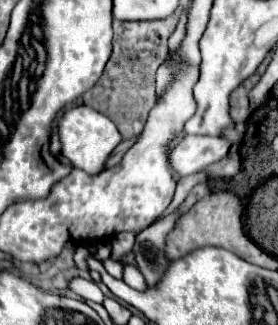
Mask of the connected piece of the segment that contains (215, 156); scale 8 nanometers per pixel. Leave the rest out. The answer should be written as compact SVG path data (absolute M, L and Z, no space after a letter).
M186 135L170 153L170 165L178 177L202 171L220 161L230 149L230 143L220 137Z

